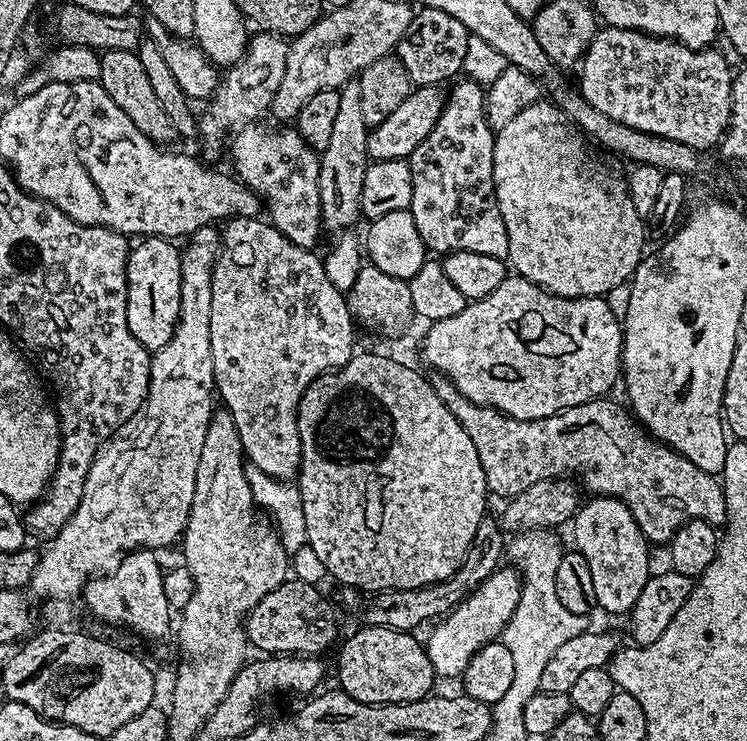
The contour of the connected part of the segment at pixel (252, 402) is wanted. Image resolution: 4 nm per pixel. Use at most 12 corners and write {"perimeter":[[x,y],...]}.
{"perimeter":[[222,228],[210,354],[249,465],[297,479],[298,406],[356,344],[324,261]]}

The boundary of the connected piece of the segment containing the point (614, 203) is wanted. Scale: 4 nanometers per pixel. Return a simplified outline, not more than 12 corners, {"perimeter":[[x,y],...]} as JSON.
{"perimeter":[[544,98],[494,142],[515,275],[566,298],[631,281],[625,177]]}

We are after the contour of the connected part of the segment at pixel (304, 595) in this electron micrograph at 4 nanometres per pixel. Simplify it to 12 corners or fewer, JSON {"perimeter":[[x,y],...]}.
{"perimeter":[[289,578],[244,617],[260,654],[319,657],[336,612]]}

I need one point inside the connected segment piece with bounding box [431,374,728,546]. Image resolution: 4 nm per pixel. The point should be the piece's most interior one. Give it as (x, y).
(616, 456)

